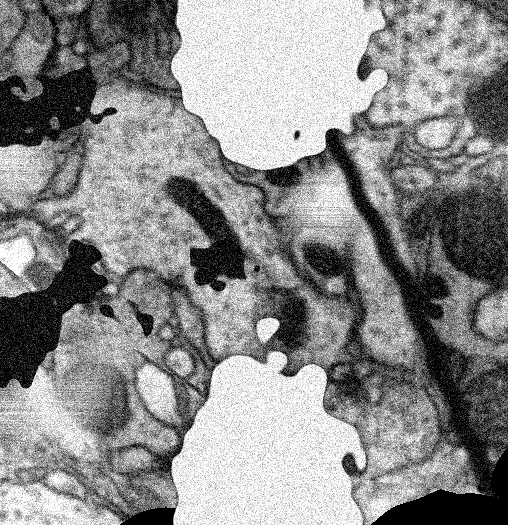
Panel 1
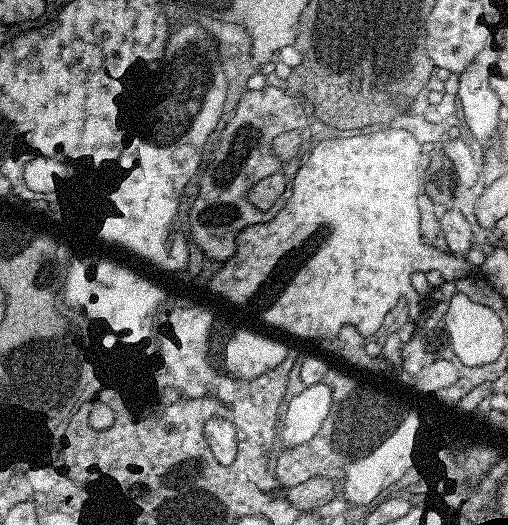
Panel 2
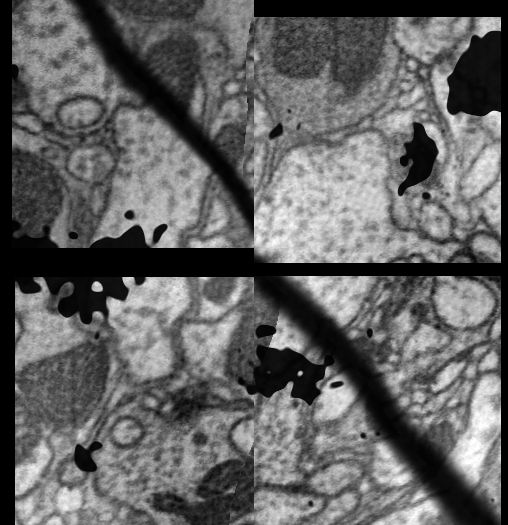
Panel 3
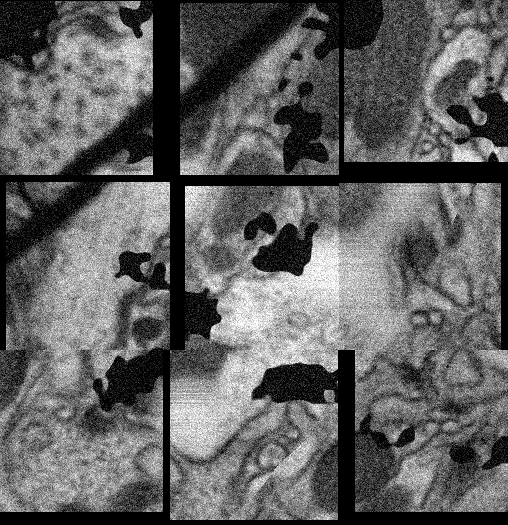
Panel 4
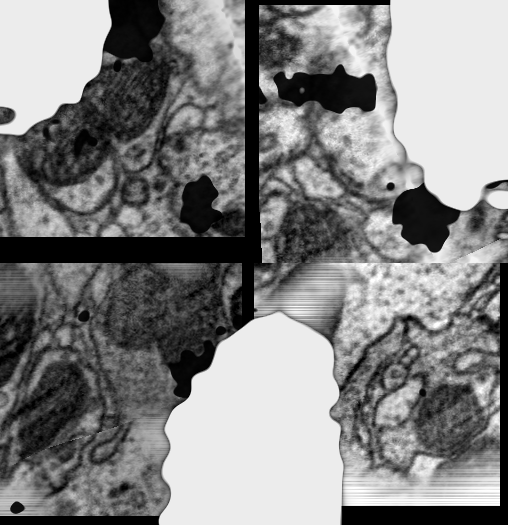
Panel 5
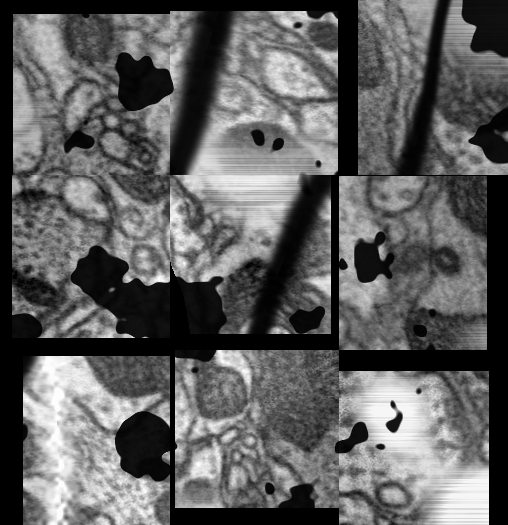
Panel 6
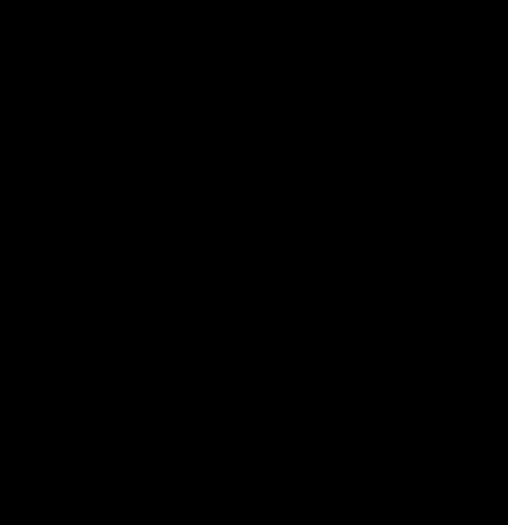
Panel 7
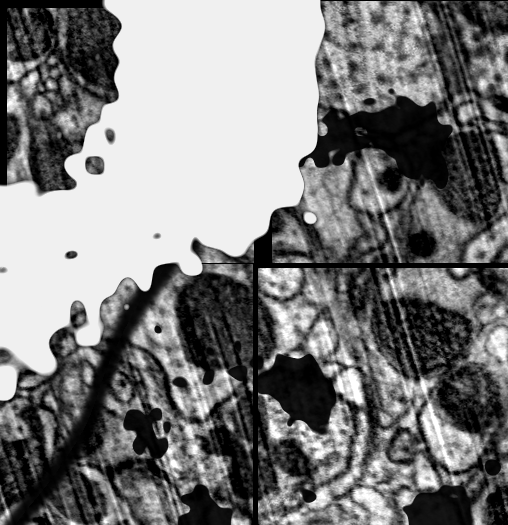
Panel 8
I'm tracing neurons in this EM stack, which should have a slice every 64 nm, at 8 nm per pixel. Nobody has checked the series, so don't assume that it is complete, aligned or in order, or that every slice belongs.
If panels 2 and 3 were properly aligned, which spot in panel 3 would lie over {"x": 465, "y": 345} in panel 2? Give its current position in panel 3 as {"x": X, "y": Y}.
{"x": 452, "y": 312}

